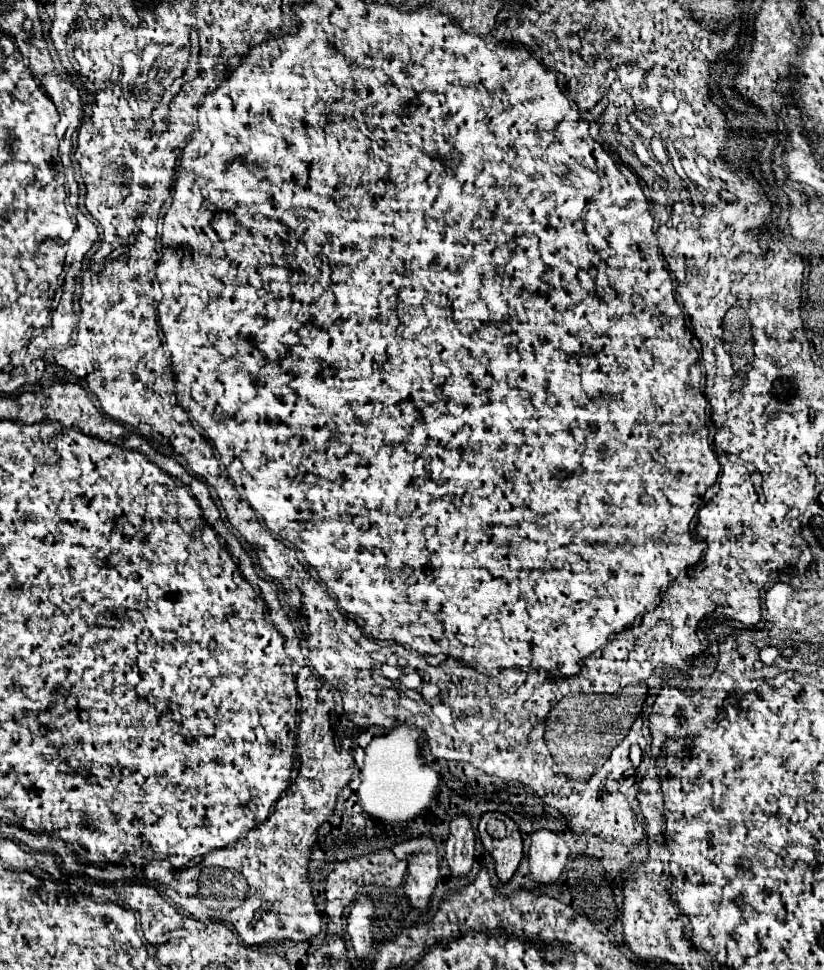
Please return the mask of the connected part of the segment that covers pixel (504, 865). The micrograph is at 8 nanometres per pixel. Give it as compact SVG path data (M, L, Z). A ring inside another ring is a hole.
M486 813L482 815L480 819L480 825L478 825L478 831L480 831L480 841L486 849L486 853L494 859L494 867L496 867L496 875L502 883L508 883L510 877L514 875L514 871L518 869L520 865L520 859L522 859L522 837L520 837L520 831L518 831L518 825L508 819L506 815L500 815L500 813ZM488 819L502 819L504 825L506 825L506 837L496 841L494 837L488 835L486 831L486 823Z

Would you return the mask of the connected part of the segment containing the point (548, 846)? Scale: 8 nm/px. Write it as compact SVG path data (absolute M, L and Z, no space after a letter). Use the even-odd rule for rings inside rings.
M546 829L532 833L530 839L530 879L536 887L554 885L568 861L568 843L558 833Z

